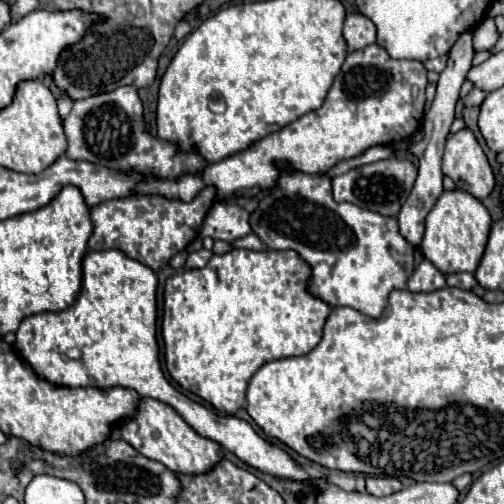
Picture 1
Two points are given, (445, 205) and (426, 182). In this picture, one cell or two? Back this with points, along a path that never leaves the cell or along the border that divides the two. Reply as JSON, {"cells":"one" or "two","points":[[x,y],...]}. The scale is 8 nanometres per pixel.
{"cells":"two","points":[[418,249],[424,237],[426,216],[432,210],[432,206],[434,206],[440,194],[442,194],[443,189]]}

